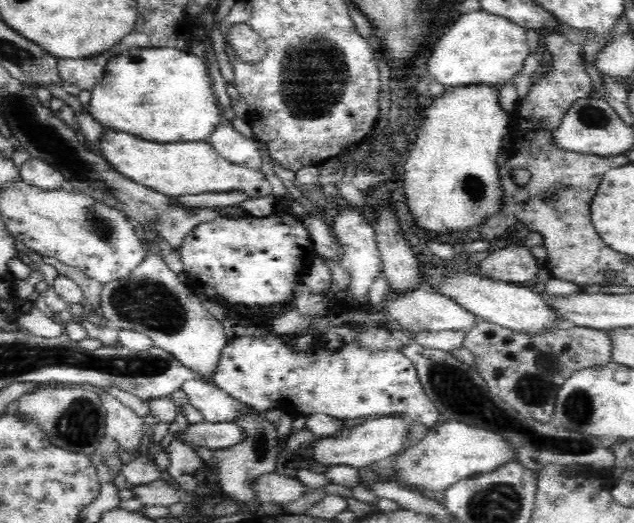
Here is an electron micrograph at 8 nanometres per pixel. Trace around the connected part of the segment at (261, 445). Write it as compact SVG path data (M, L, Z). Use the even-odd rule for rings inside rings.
M254 407L250 408L250 414L242 414L240 420L236 420L237 426L241 426L242 441L234 443L223 449L210 450L196 446L194 451L202 458L204 454L205 464L218 468L220 486L222 490L243 506L246 502L252 503L256 498L253 484L260 475L274 473L276 470L276 460L280 452L278 444L278 430L274 424L270 424L264 416Z

